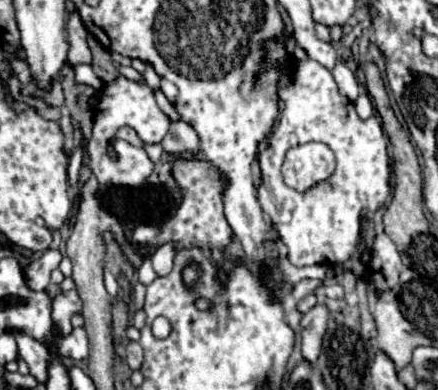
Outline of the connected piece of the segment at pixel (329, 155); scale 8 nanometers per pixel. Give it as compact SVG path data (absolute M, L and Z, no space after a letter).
M308 142L288 150L282 164L282 176L290 188L306 192L312 186L328 180L334 168L334 152L326 144Z

